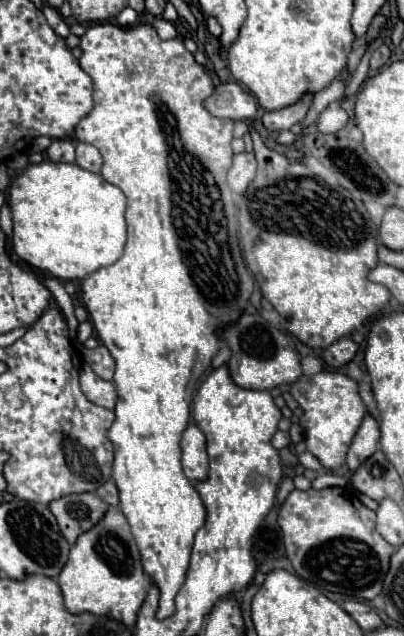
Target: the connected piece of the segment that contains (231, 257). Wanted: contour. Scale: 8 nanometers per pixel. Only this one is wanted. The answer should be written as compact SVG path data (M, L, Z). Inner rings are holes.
M99 22L87 28L87 32L81 36L81 50L83 56L79 58L81 68L91 76L93 80L93 110L75 126L75 138L79 142L87 142L99 148L101 156L103 156L103 170L101 176L119 186L123 190L123 194L127 196L127 212L125 212L125 220L127 220L127 244L125 244L125 252L123 256L105 268L95 270L93 274L89 274L83 280L83 302L85 308L89 312L89 320L97 332L97 338L103 342L103 346L107 346L107 350L111 352L111 356L115 358L115 378L113 384L119 394L114 412L115 422L109 428L107 436L115 448L115 462L113 462L113 480L119 488L119 500L121 500L121 512L125 514L127 522L131 524L133 536L137 540L139 552L141 552L141 562L145 572L151 576L153 584L159 586L161 590L161 600L159 600L159 610L157 610L157 618L163 620L167 616L171 616L175 612L175 596L185 580L185 572L189 566L189 554L191 554L191 546L193 546L193 536L195 532L205 524L205 506L195 490L195 486L185 478L183 468L181 468L181 448L179 448L179 440L181 440L181 432L187 428L189 424L189 412L191 412L191 400L193 400L193 392L195 392L195 384L197 378L209 368L209 362L213 358L213 354L219 350L221 340L217 336L217 332L227 326L233 324L241 312L247 308L249 296L253 292L253 278L249 276L245 262L241 258L241 250L237 244L237 218L235 218L235 202L233 202L233 192L227 186L227 170L231 164L231 140L233 140L233 122L225 120L225 118L215 118L209 116L209 112L205 112L205 108L201 106L201 102L205 100L205 96L209 96L213 92L213 80L207 72L207 68L203 64L197 64L193 54L185 48L181 38L173 38L173 40L161 40L157 30L149 24L133 24L133 26L117 26L111 22Z

